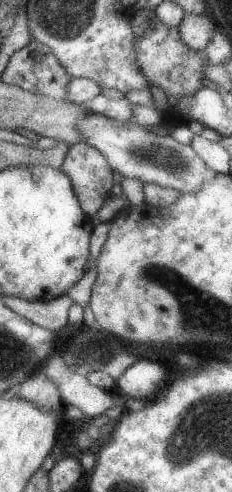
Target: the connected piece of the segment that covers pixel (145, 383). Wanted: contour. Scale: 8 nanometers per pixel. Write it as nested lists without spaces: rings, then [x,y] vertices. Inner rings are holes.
[[[138,360],[115,380],[118,390],[136,400],[150,398],[166,380],[166,372],[158,362]]]

